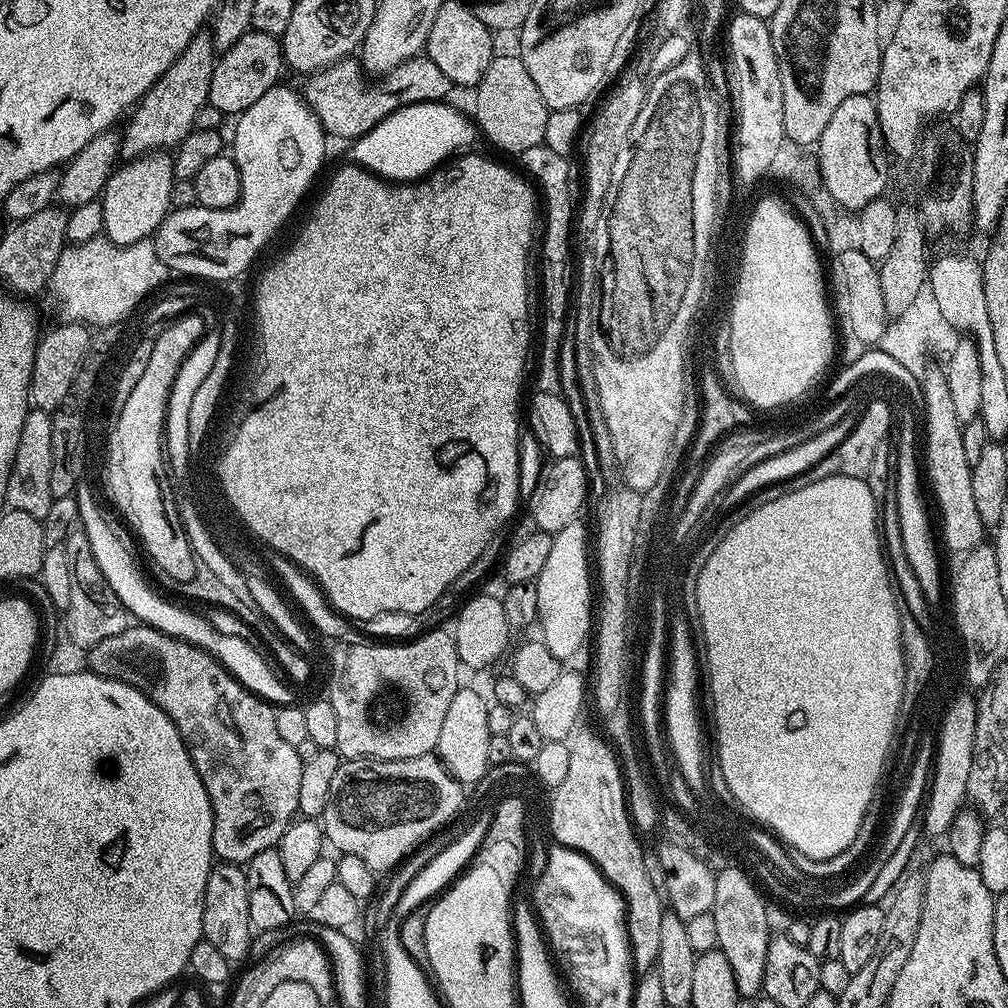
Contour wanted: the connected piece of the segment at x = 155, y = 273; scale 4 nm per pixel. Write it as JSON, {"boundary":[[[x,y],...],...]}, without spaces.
{"boundary":[[[101,234],[90,242],[65,245],[44,298],[59,323],[71,323],[75,319],[108,323],[117,317],[132,316],[148,292],[154,291],[169,272],[162,258],[158,258],[156,245],[151,239],[115,244]]]}

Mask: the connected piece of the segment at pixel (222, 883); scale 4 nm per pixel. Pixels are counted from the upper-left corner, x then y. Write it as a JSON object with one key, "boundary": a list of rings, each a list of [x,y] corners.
{"boundary":[[[220,862],[213,867],[210,878],[204,881],[204,885],[206,886],[206,898],[202,906],[203,939],[208,940],[210,946],[214,946],[214,950],[218,950],[218,954],[222,954],[222,958],[226,958],[229,962],[247,961],[254,935],[254,929],[250,922],[250,894],[248,893],[247,871],[239,864]]]}

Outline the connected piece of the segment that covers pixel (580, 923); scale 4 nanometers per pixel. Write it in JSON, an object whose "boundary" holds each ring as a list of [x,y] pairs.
{"boundary":[[[552,846],[547,849],[547,855],[545,870],[538,876],[541,884],[538,916],[548,916],[548,925],[544,928],[552,928],[552,935],[546,940],[556,940],[555,948],[560,948],[560,952],[568,956],[568,968],[576,972],[576,980],[580,980],[580,988],[584,988],[584,992],[600,992],[600,988],[604,988],[604,992],[612,992],[612,996],[624,1004],[624,996],[620,996],[620,992],[628,992],[628,981],[634,978],[624,900],[596,865],[580,852],[563,846]]]}

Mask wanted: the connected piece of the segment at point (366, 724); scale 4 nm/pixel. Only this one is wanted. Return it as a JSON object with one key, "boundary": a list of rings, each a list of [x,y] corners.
{"boundary":[[[451,631],[428,632],[409,644],[340,642],[332,652],[332,685],[326,692],[338,717],[335,751],[344,760],[401,760],[435,753],[442,721],[457,688],[461,687],[462,665]]]}

